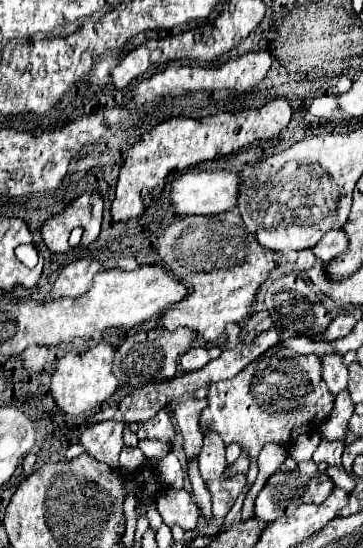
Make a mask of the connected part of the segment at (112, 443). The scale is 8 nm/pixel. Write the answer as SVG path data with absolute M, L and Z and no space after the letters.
M97 422L81 434L81 444L89 456L119 470L119 454L123 450L123 426L121 422Z

